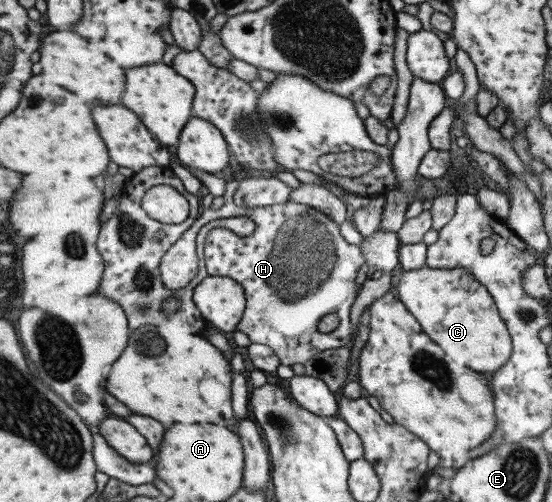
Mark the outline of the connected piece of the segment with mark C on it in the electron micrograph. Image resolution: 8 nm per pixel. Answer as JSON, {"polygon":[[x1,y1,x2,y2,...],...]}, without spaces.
{"polygon":[[422,266,418,270,402,271,394,283,398,301,444,354,456,354,464,358,464,362,470,362,470,370,486,372,489,376,508,362,511,354,509,332,490,294,468,270]]}

